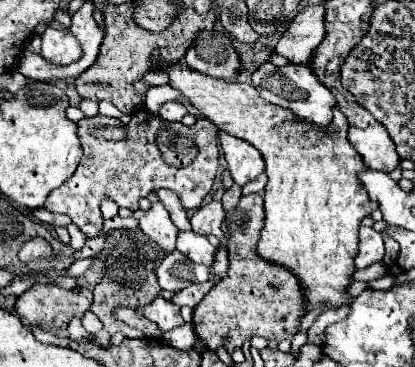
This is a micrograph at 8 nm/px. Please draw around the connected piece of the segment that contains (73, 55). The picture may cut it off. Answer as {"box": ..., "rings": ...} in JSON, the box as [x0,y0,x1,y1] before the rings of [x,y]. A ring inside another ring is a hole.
{"box":[41,28,83,64],"rings":[[[47,28],[41,40],[43,40],[41,52],[53,64],[71,64],[71,62],[77,62],[83,54],[79,40],[69,30]]]}

